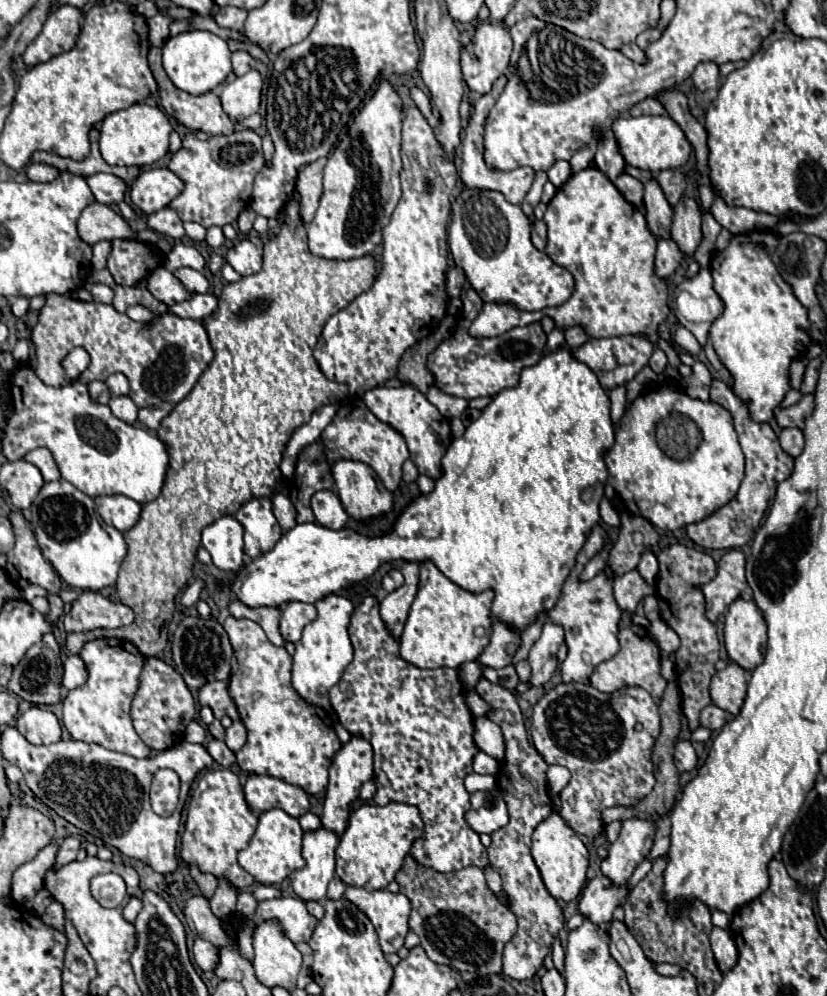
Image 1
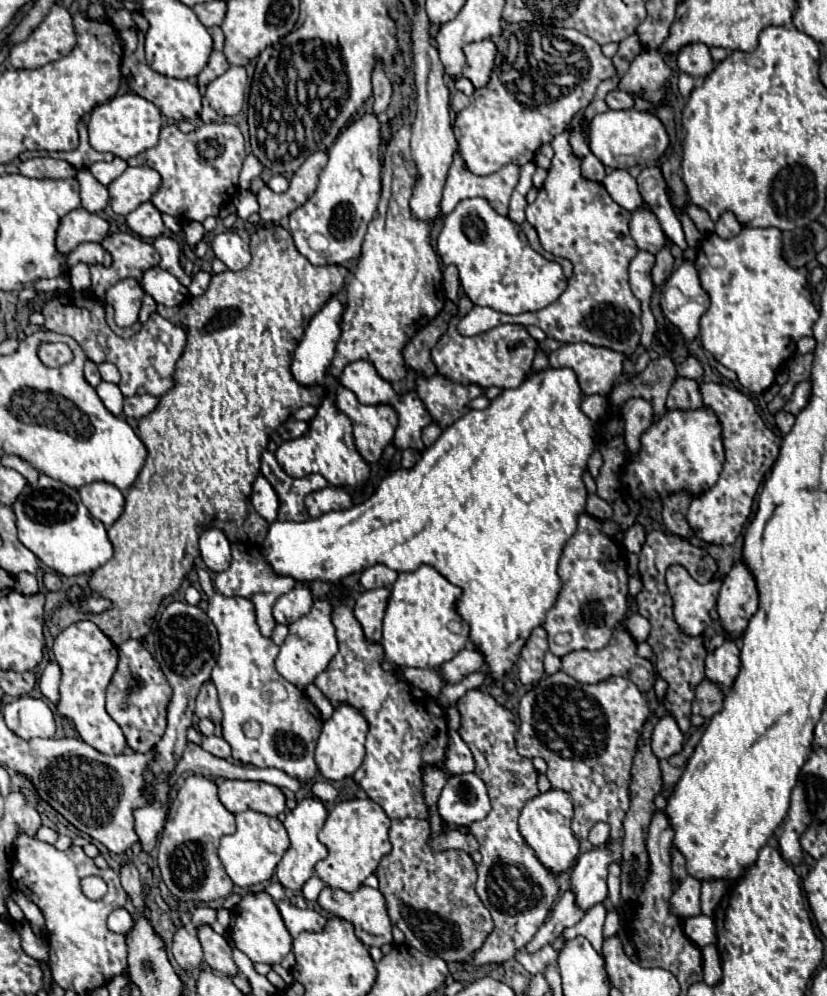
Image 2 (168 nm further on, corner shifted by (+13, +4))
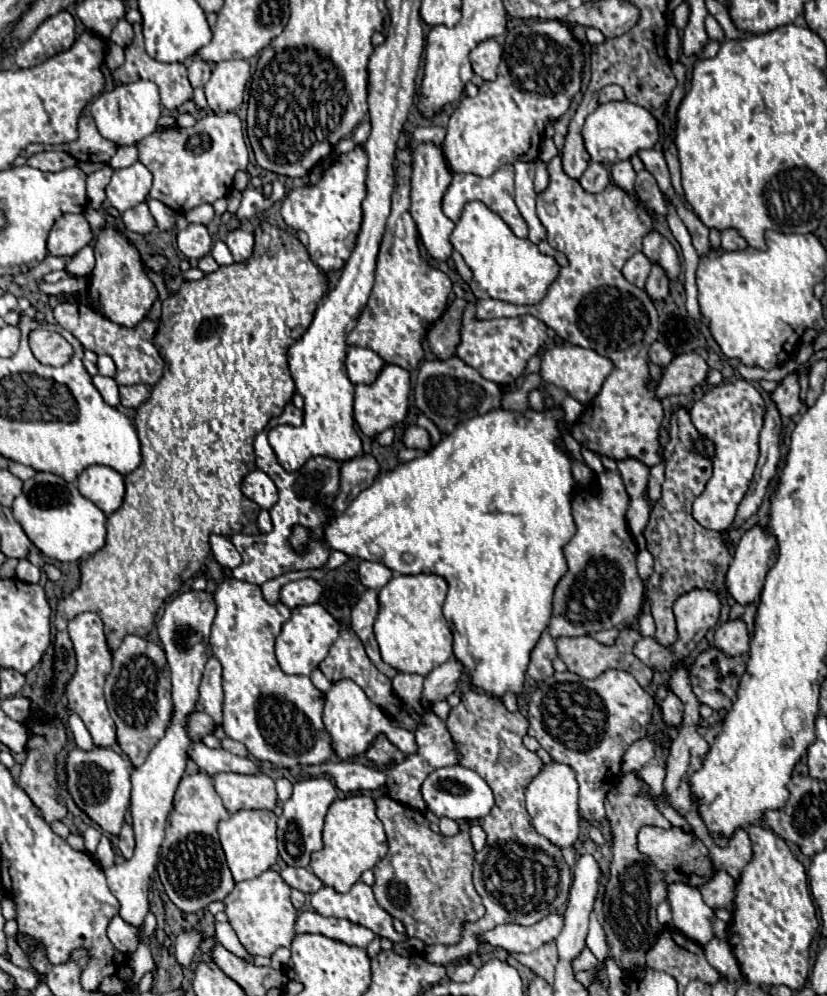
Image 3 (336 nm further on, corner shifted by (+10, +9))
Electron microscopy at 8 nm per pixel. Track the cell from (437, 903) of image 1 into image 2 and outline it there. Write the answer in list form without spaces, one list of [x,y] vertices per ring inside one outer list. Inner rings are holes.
[[[394,819],[390,827],[390,843],[392,851],[380,861],[376,869],[376,877],[380,881],[380,891],[386,897],[388,915],[392,923],[406,935],[406,943],[420,953],[430,957],[440,957],[446,963],[464,963],[472,961],[474,953],[482,947],[486,937],[494,929],[494,921],[490,911],[480,901],[474,885],[476,885],[476,865],[468,853],[450,849],[446,853],[430,853],[426,845],[426,837],[430,837],[430,823],[422,819]]]

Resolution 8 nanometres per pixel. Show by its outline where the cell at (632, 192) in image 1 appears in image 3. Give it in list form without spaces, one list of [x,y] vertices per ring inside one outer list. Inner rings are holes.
[[[623,160],[623,162],[615,162],[611,166],[611,178],[613,182],[625,190],[629,196],[633,196],[633,180],[635,180],[635,170],[631,166],[629,160]]]

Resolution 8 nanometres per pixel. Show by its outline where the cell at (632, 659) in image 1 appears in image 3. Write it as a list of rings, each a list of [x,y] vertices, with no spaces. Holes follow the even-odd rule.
[[[633,626],[633,628],[625,628],[613,646],[603,646],[603,644],[599,644],[597,640],[593,640],[591,636],[577,636],[577,638],[561,636],[561,638],[557,638],[555,642],[557,642],[559,658],[567,664],[569,672],[579,674],[581,678],[593,678],[593,676],[599,676],[601,672],[605,672],[605,670],[609,670],[609,668],[617,668],[617,670],[629,672],[643,688],[647,688],[649,682],[651,682],[651,678],[653,678],[653,670],[651,670],[649,666],[645,666],[645,664],[633,654],[633,646],[635,646],[635,642],[639,642],[641,638],[643,638],[641,632]]]

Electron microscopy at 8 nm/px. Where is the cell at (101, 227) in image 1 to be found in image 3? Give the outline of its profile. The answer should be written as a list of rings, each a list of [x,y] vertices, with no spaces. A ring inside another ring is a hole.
[[[63,214],[51,228],[47,238],[49,256],[73,258],[83,246],[91,244],[93,232],[83,214]]]

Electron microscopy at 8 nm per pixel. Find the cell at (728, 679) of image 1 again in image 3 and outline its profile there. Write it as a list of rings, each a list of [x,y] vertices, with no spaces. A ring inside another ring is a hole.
[[[737,618],[737,620],[727,620],[723,624],[717,626],[715,630],[715,642],[717,648],[721,648],[723,652],[729,652],[729,656],[735,654],[747,654],[749,652],[749,632],[747,632],[747,624]]]

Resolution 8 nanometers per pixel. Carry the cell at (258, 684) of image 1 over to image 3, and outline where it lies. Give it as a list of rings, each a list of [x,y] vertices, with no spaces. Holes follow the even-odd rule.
[[[225,578],[215,590],[217,616],[211,630],[211,650],[213,656],[223,666],[223,730],[229,738],[243,742],[249,754],[257,760],[267,760],[275,768],[295,768],[295,766],[313,766],[323,764],[331,758],[331,740],[323,726],[323,692],[313,686],[309,676],[291,676],[281,672],[273,646],[277,632],[281,632],[282,624],[291,616],[291,610],[283,604],[269,604],[263,598],[259,586]]]

